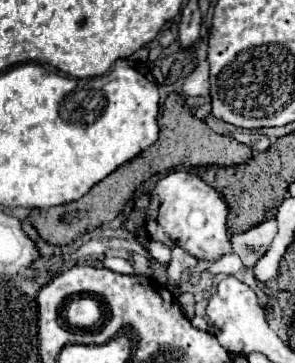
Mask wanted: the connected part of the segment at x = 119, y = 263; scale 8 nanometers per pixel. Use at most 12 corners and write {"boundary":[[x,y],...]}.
{"boundary":[[105,258],[105,268],[129,275],[129,261]]}

